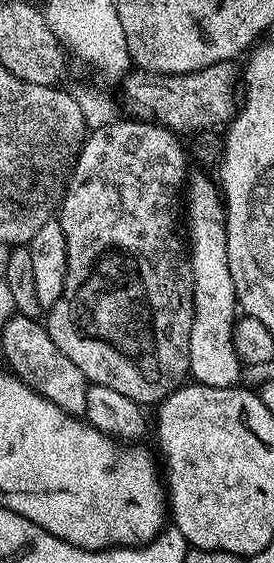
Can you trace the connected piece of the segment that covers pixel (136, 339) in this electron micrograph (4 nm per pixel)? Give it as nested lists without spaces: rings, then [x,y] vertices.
[[[112,119],[106,125],[94,126],[87,134],[74,166],[67,178],[65,192],[57,210],[57,220],[61,231],[65,231],[65,251],[67,252],[67,266],[63,290],[53,303],[53,307],[46,314],[45,324],[53,343],[61,347],[73,364],[78,367],[88,382],[101,387],[113,387],[125,399],[133,399],[144,407],[158,406],[172,391],[178,389],[189,377],[189,335],[195,318],[195,288],[191,274],[191,259],[188,246],[185,244],[184,234],[181,232],[181,194],[185,189],[185,182],[189,177],[189,153],[181,142],[180,134],[172,133],[154,121],[146,119],[130,119],[118,121]]]

